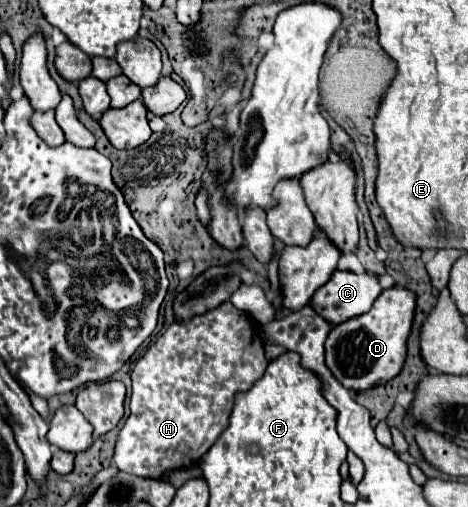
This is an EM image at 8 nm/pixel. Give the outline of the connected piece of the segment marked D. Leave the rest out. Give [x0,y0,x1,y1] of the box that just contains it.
[326,287,416,391]

